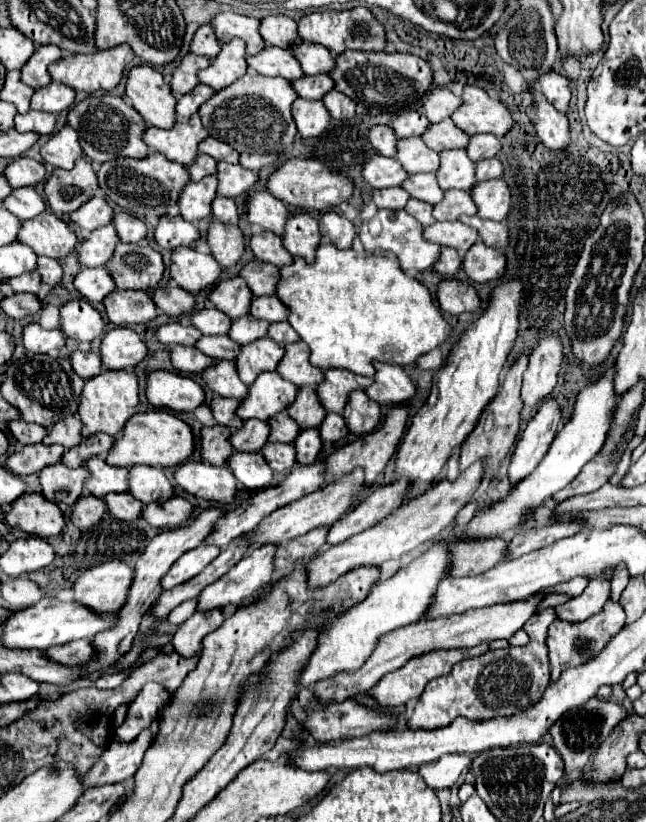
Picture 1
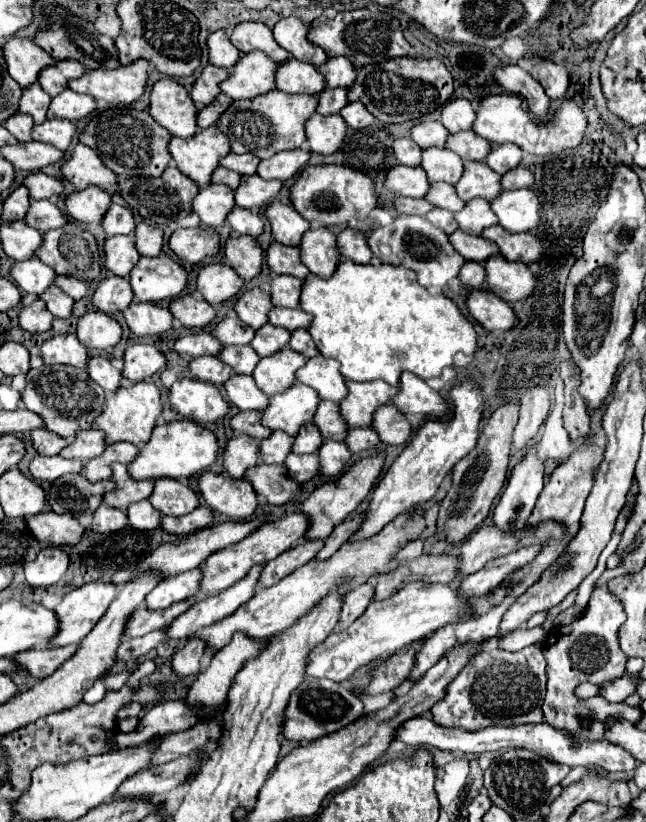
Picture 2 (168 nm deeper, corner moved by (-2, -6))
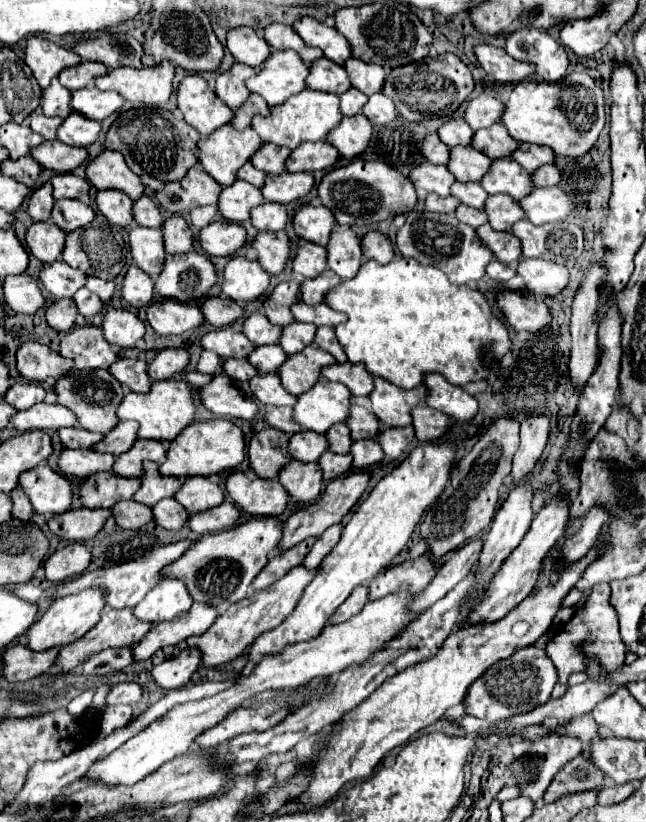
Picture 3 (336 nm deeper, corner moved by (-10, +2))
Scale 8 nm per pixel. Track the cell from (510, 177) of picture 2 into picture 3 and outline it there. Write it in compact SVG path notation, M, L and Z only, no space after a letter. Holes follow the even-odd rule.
M544 164L536 172L532 172L530 176L532 176L534 186L556 186L562 180L560 170L554 164Z

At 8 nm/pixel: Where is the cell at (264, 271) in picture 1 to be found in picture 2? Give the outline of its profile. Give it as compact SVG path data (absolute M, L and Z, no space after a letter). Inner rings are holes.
M274 276L272 278L272 290L270 290L274 306L298 308L302 286L304 286L304 280L300 280L300 278L294 278L294 276Z

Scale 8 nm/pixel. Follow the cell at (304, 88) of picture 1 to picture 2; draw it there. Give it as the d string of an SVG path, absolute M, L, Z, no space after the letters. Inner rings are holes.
M324 88L324 92L320 92L318 100L318 112L322 116L330 116L330 114L340 114L340 110L348 104L348 92L344 88Z

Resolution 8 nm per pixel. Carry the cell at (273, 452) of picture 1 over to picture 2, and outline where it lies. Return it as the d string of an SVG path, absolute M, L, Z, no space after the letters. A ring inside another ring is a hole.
M292 454L286 460L286 468L294 480L304 484L304 482L320 476L320 458L318 456L296 456L296 454Z

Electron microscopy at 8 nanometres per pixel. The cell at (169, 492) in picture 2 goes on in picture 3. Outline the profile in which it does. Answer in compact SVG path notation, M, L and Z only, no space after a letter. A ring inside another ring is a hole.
M190 476L184 480L184 488L176 492L176 502L180 502L190 514L208 510L212 506L218 506L224 502L224 492L218 484L210 482L202 476Z

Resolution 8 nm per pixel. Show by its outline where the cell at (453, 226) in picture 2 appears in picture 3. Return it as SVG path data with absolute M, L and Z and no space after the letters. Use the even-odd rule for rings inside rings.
M460 204L454 214L456 214L456 218L458 218L460 222L466 222L466 224L472 226L472 228L478 228L478 226L482 226L482 224L488 222L488 216L486 216L482 210L474 210L474 208L468 208L468 206L464 206L464 204Z

